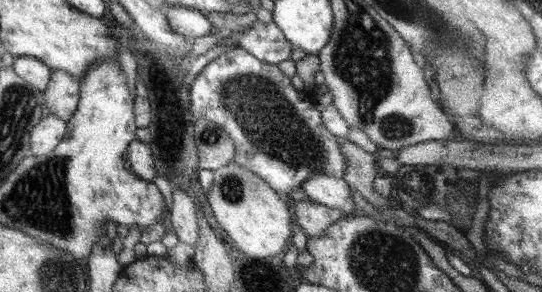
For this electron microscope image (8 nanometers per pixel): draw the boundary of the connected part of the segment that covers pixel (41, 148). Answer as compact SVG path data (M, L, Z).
M53 115L42 118L29 134L32 156L45 158L46 154L52 153L67 135L68 129L69 124L63 119L53 117Z

